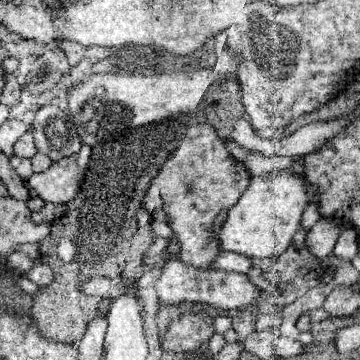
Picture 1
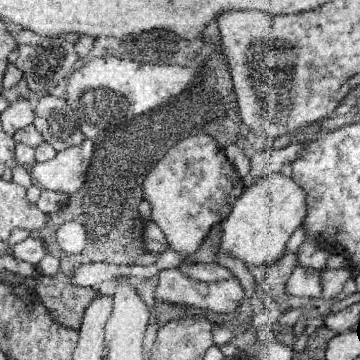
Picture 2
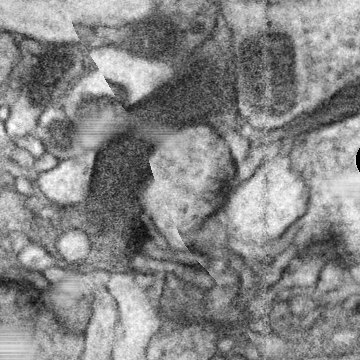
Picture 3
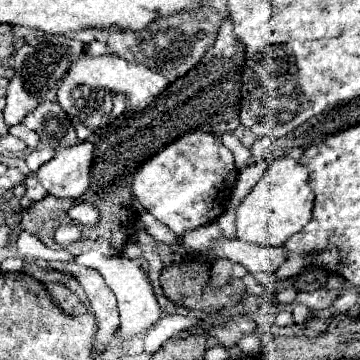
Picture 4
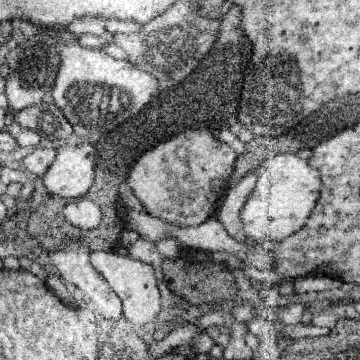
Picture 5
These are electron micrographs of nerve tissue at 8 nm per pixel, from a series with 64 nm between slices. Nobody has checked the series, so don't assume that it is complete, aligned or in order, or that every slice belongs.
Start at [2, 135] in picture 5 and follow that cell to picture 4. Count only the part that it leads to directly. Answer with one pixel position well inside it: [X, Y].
[10, 144]

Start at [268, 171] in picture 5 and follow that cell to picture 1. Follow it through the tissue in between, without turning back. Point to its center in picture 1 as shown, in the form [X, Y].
[262, 225]

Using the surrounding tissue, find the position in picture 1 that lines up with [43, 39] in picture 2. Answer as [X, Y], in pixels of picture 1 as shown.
[38, 50]

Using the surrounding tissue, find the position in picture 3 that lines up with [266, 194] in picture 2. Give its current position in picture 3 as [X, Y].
[263, 185]

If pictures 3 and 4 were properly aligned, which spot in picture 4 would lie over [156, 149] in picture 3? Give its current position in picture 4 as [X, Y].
[159, 158]

